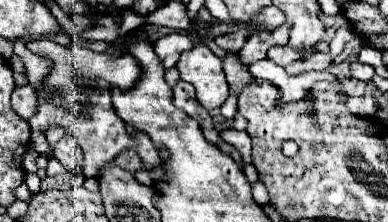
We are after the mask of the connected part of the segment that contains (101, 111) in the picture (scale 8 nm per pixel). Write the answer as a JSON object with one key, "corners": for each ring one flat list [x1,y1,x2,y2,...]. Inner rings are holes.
{"corners":[[31,41,27,43,27,49,43,55,53,61,51,75,45,79,43,91,37,95,39,97,39,111,35,117,31,117,29,125,35,131,45,133,49,125,61,125,69,135,73,135,81,149,83,149,83,177,95,177,99,167,103,163,113,161,123,149,135,149,145,165,145,169,155,169,159,165,159,153,155,151,151,139,145,133,135,133,129,135,125,129,125,123,117,117,111,105,111,87,117,85,119,89,129,89,141,75,141,67,131,55,107,55,107,53,95,53,89,49,77,49,73,53,69,47,57,45,53,41],[83,75,93,75,95,87,87,85,77,85,79,77]]}

